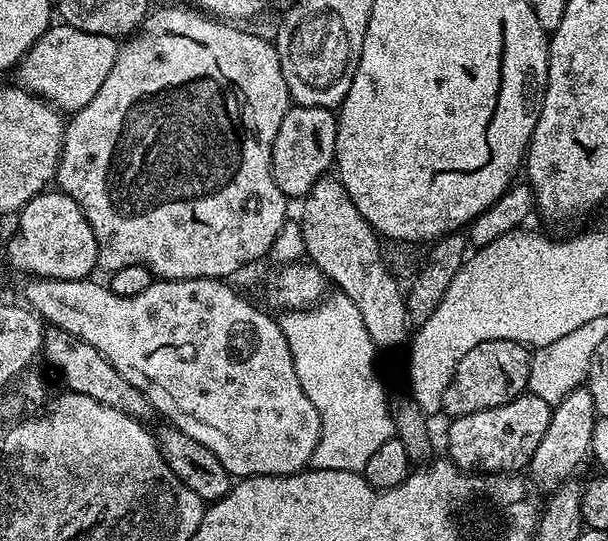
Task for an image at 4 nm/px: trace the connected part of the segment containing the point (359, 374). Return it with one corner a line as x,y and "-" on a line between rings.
341,293
333,295
304,311
282,312
278,316
279,328
281,333
285,333
285,341
293,357
293,369
297,369
297,381
301,381
305,397
313,401
313,409
317,409
321,421
321,433
310,466
317,471
341,469
361,473
365,465
369,465
369,457
373,457
373,452
395,435
393,403
387,400
387,387
379,376
379,363
375,360
377,348
369,337
369,329
365,329
361,312
357,310
357,305
353,305
353,301
349,301
349,297

